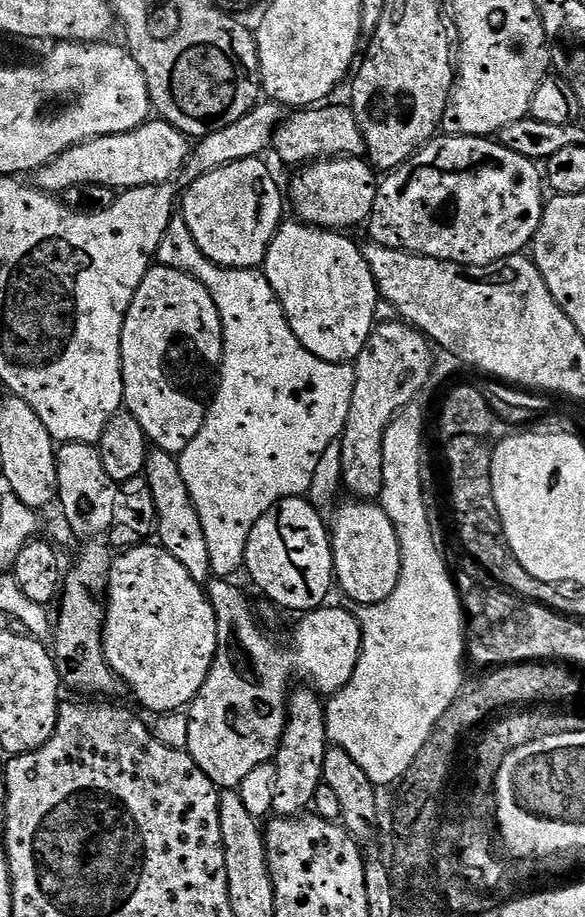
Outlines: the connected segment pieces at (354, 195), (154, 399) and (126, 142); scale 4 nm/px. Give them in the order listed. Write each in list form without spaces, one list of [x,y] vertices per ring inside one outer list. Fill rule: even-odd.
[[[324,158],[319,162],[309,163],[307,166],[301,167],[300,172],[292,180],[292,200],[290,196],[290,204],[300,211],[299,219],[313,226],[319,226],[329,230],[352,230],[355,224],[363,225],[365,221],[371,217],[372,207],[375,204],[377,196],[377,181],[372,181],[369,165],[363,159],[339,159]]]
[[[152,266],[149,267],[148,273],[144,276],[142,286],[138,286],[138,290],[134,294],[134,302],[130,306],[130,310],[124,319],[124,329],[122,330],[122,358],[124,359],[124,403],[125,409],[129,415],[133,415],[140,422],[144,430],[145,436],[149,441],[161,452],[170,453],[178,456],[184,451],[188,443],[198,434],[203,426],[203,420],[207,416],[208,404],[206,396],[203,392],[207,390],[208,383],[210,385],[217,379],[218,369],[223,362],[224,338],[223,324],[220,323],[220,307],[214,302],[212,291],[200,281],[195,275],[192,276],[188,272],[179,272],[175,266]],[[176,346],[188,347],[188,395],[175,388],[174,385],[166,382],[166,367],[170,364],[172,356],[172,348]]]
[[[157,118],[141,126],[134,126],[120,136],[95,137],[64,151],[64,172],[56,168],[52,184],[68,184],[76,172],[80,180],[89,185],[104,185],[113,190],[129,190],[164,184],[171,181],[187,164],[190,155],[189,137],[163,118]],[[72,164],[72,168],[68,168]],[[80,164],[80,168],[77,165]]]

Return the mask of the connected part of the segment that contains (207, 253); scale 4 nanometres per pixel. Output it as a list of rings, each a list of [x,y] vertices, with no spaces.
[[[255,158],[249,160],[235,161],[222,168],[214,169],[198,178],[192,184],[183,189],[182,199],[178,208],[185,218],[191,243],[200,240],[195,251],[209,261],[210,257],[216,256],[216,260],[224,260],[226,264],[252,264],[256,269],[262,265],[268,256],[268,247],[271,246],[276,230],[282,223],[280,215],[286,208],[286,200],[280,197],[280,188],[272,177],[272,172],[263,164],[263,159]]]

